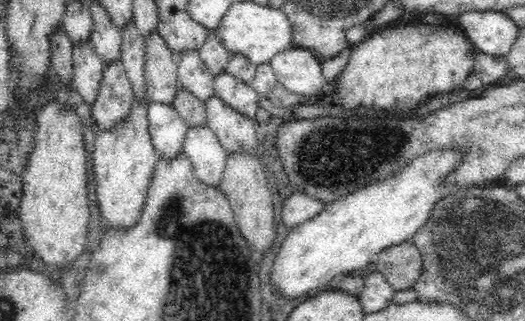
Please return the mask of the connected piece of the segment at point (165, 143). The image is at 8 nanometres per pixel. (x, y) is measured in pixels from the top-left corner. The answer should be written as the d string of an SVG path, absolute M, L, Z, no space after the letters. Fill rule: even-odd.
M150 101L147 107L148 131L157 157L174 159L180 155L189 128L171 104Z

